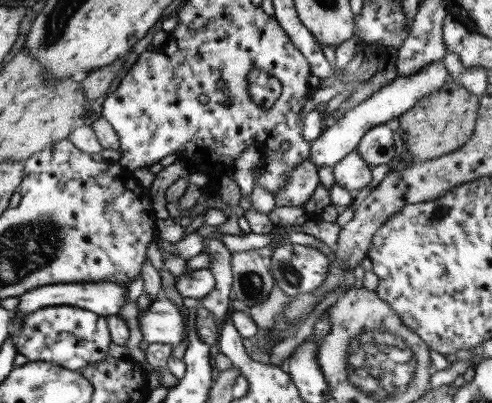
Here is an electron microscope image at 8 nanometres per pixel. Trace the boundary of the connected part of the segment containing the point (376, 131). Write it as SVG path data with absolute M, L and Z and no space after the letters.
M390 123L377 124L368 130L356 148L372 168L392 161L395 149L396 140Z

